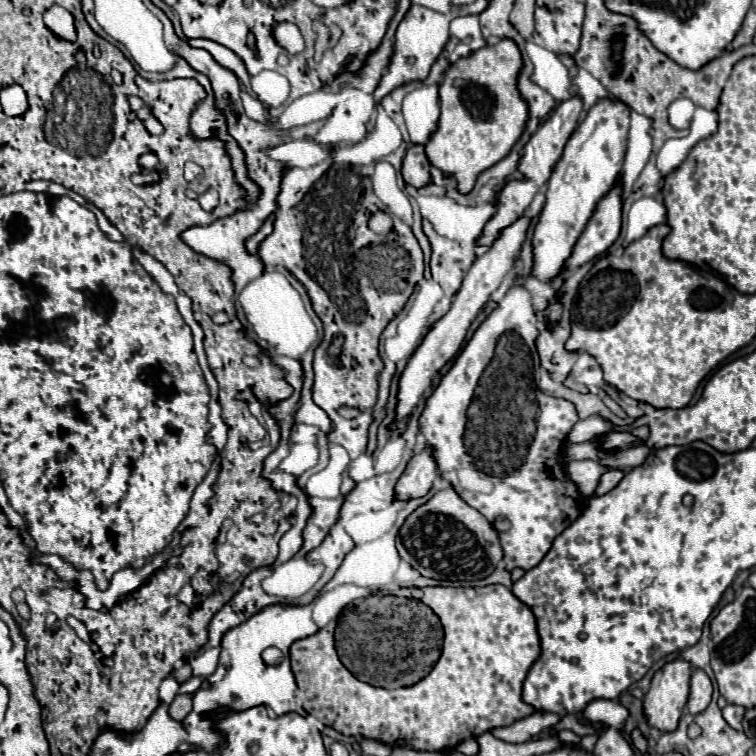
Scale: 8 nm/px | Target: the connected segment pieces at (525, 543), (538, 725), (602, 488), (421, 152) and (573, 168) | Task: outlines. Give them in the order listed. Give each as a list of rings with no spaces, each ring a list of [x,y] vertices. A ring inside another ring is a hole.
[[[521,286],[511,288],[511,290],[507,292],[507,296],[499,302],[499,306],[497,306],[497,308],[487,316],[487,320],[475,330],[473,338],[467,342],[467,346],[461,350],[461,354],[455,358],[451,370],[441,378],[439,386],[435,388],[435,392],[431,394],[431,398],[427,400],[425,410],[423,410],[421,418],[419,418],[419,432],[421,432],[423,438],[425,438],[425,446],[431,446],[431,448],[433,448],[433,460],[435,460],[435,464],[437,464],[437,470],[439,470],[441,478],[447,480],[447,482],[453,486],[453,490],[459,494],[459,498],[461,498],[463,502],[467,502],[471,508],[479,510],[491,524],[497,522],[497,532],[499,532],[501,538],[503,538],[501,542],[507,544],[507,550],[503,550],[503,552],[505,552],[505,558],[503,558],[503,560],[505,560],[505,564],[507,564],[507,566],[505,566],[507,570],[513,570],[513,568],[531,570],[531,568],[535,568],[535,566],[543,560],[543,556],[549,552],[549,548],[551,548],[555,536],[561,534],[561,530],[565,530],[565,528],[581,514],[581,510],[583,510],[583,504],[581,504],[581,496],[579,496],[579,492],[577,492],[577,486],[569,480],[569,476],[567,476],[567,472],[565,472],[565,466],[561,464],[561,452],[563,452],[563,446],[565,446],[565,438],[567,438],[571,426],[573,426],[579,418],[577,418],[575,406],[573,406],[571,402],[543,394],[543,392],[537,388],[535,380],[533,380],[533,366],[535,366],[535,362],[537,362],[537,358],[539,358],[539,356],[537,356],[537,348],[535,348],[535,338],[537,338],[537,334],[539,334],[539,330],[537,330],[535,310],[533,310],[533,304],[531,304],[531,294],[529,294],[525,288],[521,288]],[[501,336],[509,336],[509,352],[505,352],[505,354],[499,354],[499,352],[497,352],[497,344],[499,344],[499,338],[501,338]]]
[[[535,711],[531,715],[513,722],[511,726],[497,728],[497,738],[511,742],[511,744],[521,744],[527,742],[535,736],[547,730],[549,726],[555,726],[561,722],[559,714],[549,714],[549,712]]]
[[[611,468],[607,472],[603,472],[603,476],[599,478],[597,482],[597,488],[595,488],[595,496],[603,496],[607,492],[611,492],[621,480],[623,480],[625,472],[621,468]]]
[[[411,144],[407,148],[407,154],[403,158],[403,180],[407,184],[411,184],[413,188],[423,188],[431,182],[431,174],[429,174],[429,160],[425,156],[425,148],[423,146],[415,146]]]
[[[599,100],[595,108],[589,110],[587,118],[571,134],[559,164],[547,184],[545,204],[537,226],[533,230],[533,268],[531,276],[543,284],[555,284],[567,266],[573,246],[589,222],[597,202],[607,194],[621,174],[625,140],[629,128],[629,110],[621,102]]]

